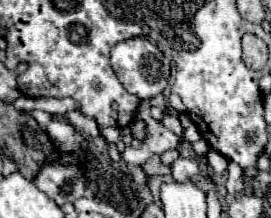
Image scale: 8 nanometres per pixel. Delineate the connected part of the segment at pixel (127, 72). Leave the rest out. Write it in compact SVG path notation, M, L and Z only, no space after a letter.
M134 37L128 41L118 43L112 49L112 57L110 57L110 65L116 73L116 77L120 79L120 83L124 85L124 89L140 99L152 99L158 93L164 91L164 87L168 85L168 77L170 77L170 61L162 55L162 51L152 45L148 39L144 37Z

